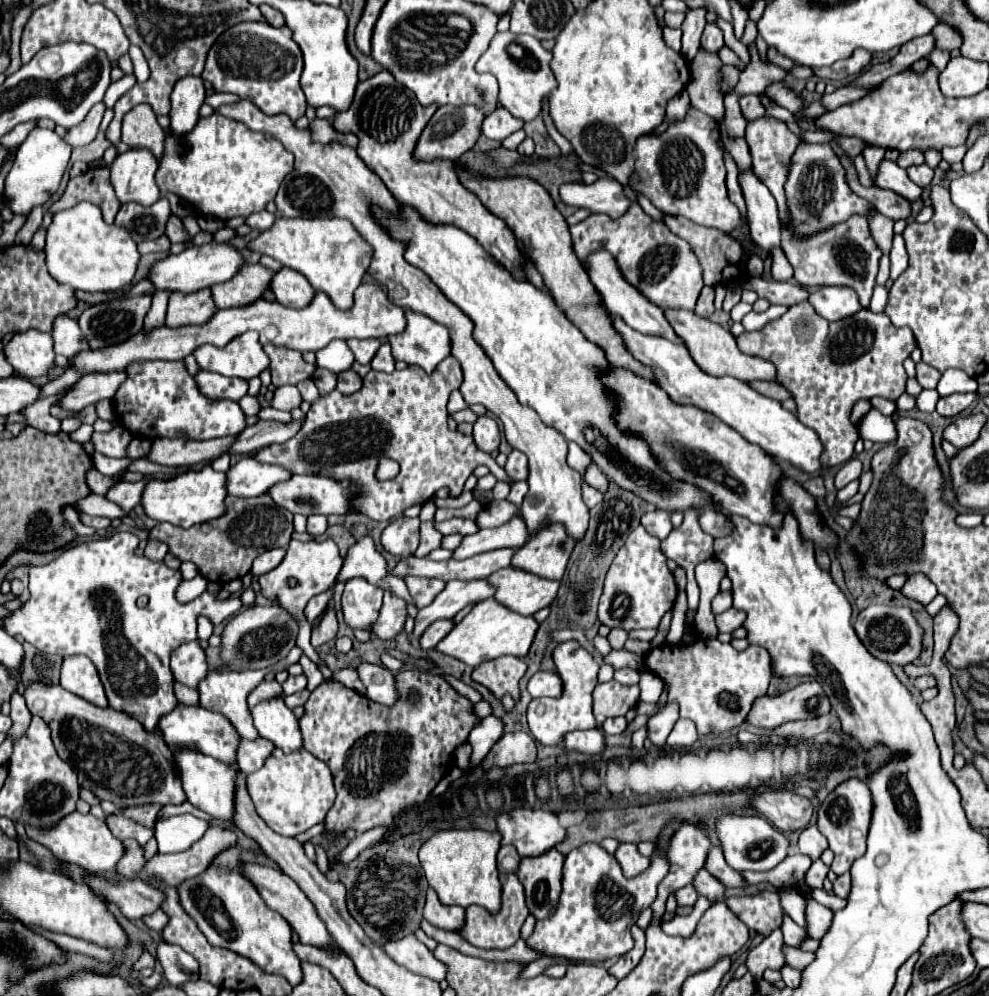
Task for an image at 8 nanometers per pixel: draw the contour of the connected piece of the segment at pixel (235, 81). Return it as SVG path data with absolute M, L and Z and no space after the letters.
M245 21L229 27L213 43L201 77L219 93L239 95L241 99L253 101L267 115L285 113L297 121L307 109L307 101L299 85L301 71L303 55L299 45L291 39L289 27L275 29L263 21Z

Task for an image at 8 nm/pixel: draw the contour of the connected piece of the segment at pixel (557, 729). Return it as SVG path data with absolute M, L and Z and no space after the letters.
M565 641L561 643L555 653L553 653L557 671L563 679L563 695L559 699L533 699L529 703L527 709L527 721L529 721L529 729L531 735L541 743L541 745L549 745L549 747L557 747L561 745L563 737L569 731L585 731L585 729L595 729L595 717L593 717L593 689L597 685L597 673L599 673L599 665L595 663L593 655L585 649L581 649L581 645L577 641Z

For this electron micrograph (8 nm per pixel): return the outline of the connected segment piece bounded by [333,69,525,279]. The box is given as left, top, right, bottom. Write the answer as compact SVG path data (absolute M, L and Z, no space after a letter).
M381 71L377 75L373 75L371 79L363 81L357 85L357 93L355 93L355 99L353 103L349 105L349 109L345 109L343 113L337 113L335 119L333 119L333 129L339 131L339 133L353 133L357 139L359 139L359 145L357 145L357 153L359 157L365 161L367 167L371 167L379 177L381 181L387 185L387 189L393 193L393 197L403 203L403 205L409 205L413 209L417 209L419 213L423 213L423 217L427 221L433 221L433 223L443 223L443 225L455 225L459 229L463 229L465 233L469 233L471 237L475 237L483 249L487 249L489 255L493 255L505 269L509 269L517 279L525 279L523 275L523 257L519 255L519 249L517 249L517 239L515 235L511 233L511 229L495 215L491 215L483 205L481 201L475 197L475 193L471 193L469 189L465 189L455 173L455 163L451 161L417 161L415 159L415 145L419 141L419 133L423 133L429 117L437 111L437 105L429 105L429 107L423 107L419 105L417 97L401 83L395 81L395 77L389 73L389 71Z

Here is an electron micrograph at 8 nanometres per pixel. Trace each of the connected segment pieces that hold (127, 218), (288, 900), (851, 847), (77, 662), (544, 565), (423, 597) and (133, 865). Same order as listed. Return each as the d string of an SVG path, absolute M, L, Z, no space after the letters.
M161 197L151 207L143 207L139 203L125 203L121 205L115 223L125 225L133 241L155 241L157 237L165 235L167 217L171 217L171 207L165 197Z
M243 863L241 869L243 869L245 877L251 879L251 881L257 885L257 889L259 889L259 893L263 895L267 907L273 909L273 911L277 911L277 913L281 913L281 915L289 921L291 929L297 933L297 937L299 937L301 943L305 943L305 945L315 945L315 947L321 947L321 949L327 949L327 951L337 949L335 941L331 939L331 935L329 935L329 931L327 931L327 925L325 925L323 919L317 915L315 905L307 899L307 895L299 889L299 885L297 885L291 877L287 877L285 873L281 873L281 871L273 869L273 867L251 865L251 863Z
M849 779L847 783L839 785L831 795L825 797L821 811L817 815L817 827L827 837L829 849L835 853L835 859L831 863L831 871L837 875L843 875L851 869L853 861L865 853L865 841L867 841L867 829L871 821L871 791L867 789L867 783L859 779Z
M71 655L63 659L61 665L61 687L71 691L73 695L79 695L81 699L105 707L107 697L103 691L103 685L99 681L95 665L89 661L89 657L83 655Z
M551 525L519 547L511 559L511 565L541 577L561 579L573 549L575 539L567 537L563 525Z
M407 577L405 579L411 597L415 599L417 607L427 607L431 601L445 589L445 583L439 579L423 579L423 577Z
M125 839L125 855L119 859L117 873L127 875L127 877L139 877L143 873L143 847L135 839Z

